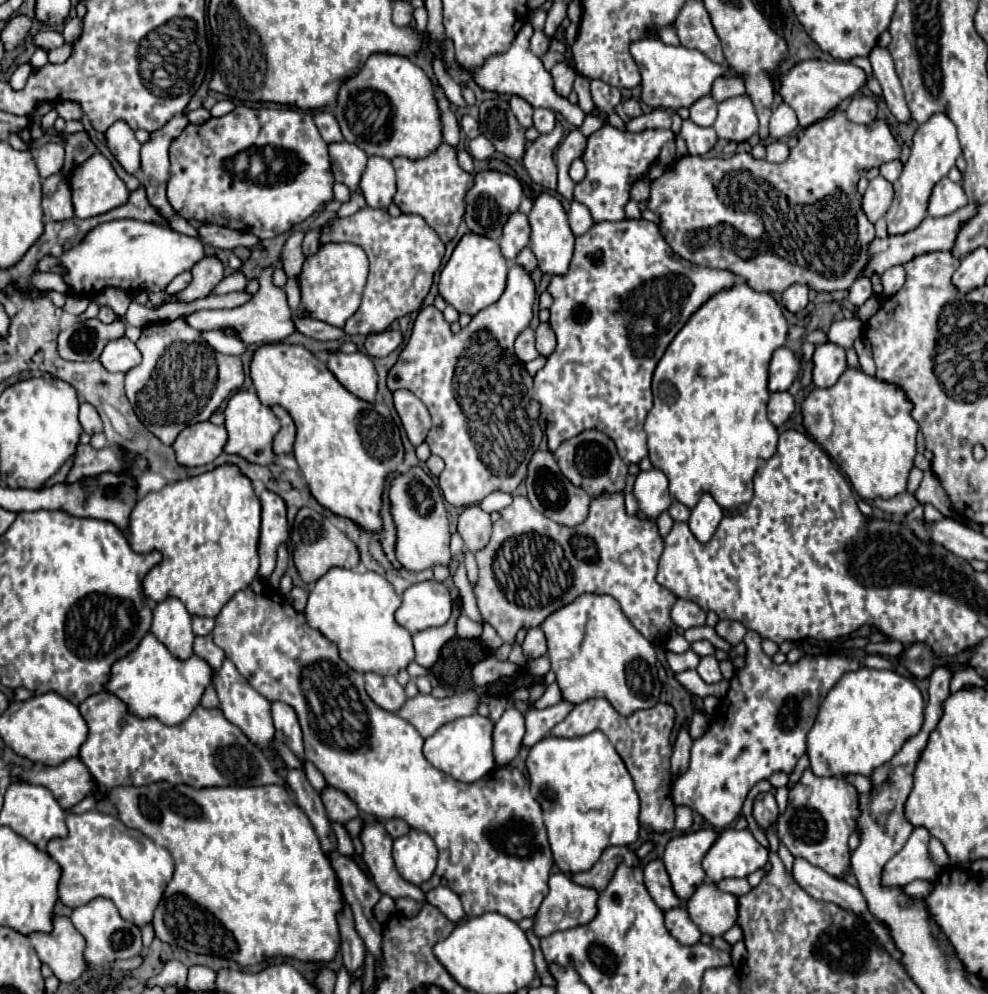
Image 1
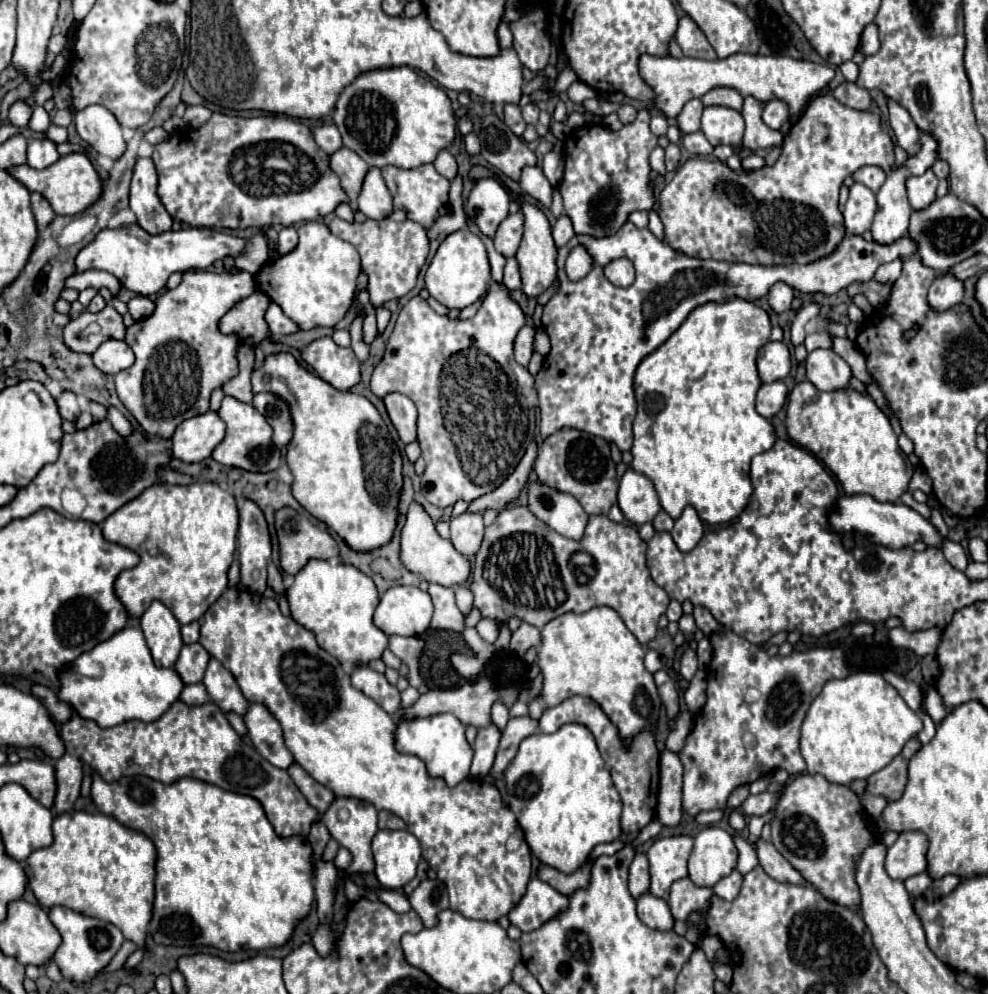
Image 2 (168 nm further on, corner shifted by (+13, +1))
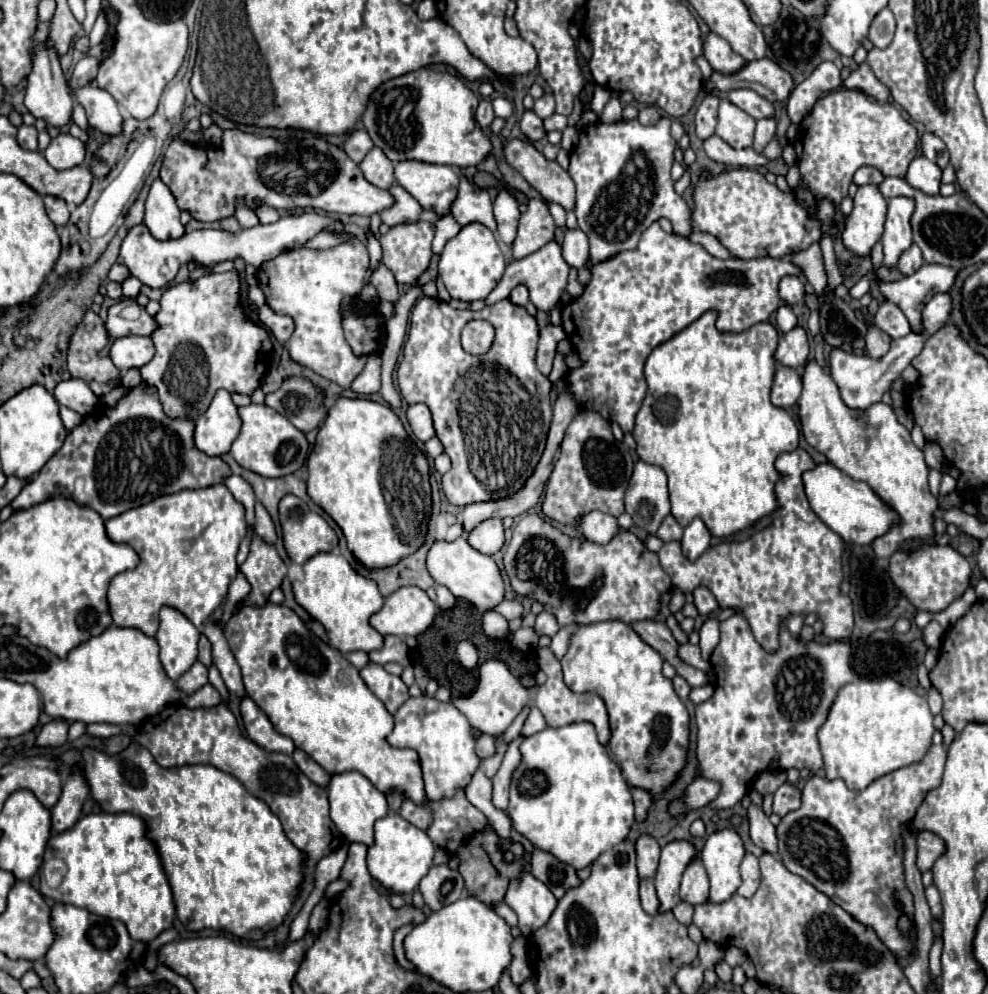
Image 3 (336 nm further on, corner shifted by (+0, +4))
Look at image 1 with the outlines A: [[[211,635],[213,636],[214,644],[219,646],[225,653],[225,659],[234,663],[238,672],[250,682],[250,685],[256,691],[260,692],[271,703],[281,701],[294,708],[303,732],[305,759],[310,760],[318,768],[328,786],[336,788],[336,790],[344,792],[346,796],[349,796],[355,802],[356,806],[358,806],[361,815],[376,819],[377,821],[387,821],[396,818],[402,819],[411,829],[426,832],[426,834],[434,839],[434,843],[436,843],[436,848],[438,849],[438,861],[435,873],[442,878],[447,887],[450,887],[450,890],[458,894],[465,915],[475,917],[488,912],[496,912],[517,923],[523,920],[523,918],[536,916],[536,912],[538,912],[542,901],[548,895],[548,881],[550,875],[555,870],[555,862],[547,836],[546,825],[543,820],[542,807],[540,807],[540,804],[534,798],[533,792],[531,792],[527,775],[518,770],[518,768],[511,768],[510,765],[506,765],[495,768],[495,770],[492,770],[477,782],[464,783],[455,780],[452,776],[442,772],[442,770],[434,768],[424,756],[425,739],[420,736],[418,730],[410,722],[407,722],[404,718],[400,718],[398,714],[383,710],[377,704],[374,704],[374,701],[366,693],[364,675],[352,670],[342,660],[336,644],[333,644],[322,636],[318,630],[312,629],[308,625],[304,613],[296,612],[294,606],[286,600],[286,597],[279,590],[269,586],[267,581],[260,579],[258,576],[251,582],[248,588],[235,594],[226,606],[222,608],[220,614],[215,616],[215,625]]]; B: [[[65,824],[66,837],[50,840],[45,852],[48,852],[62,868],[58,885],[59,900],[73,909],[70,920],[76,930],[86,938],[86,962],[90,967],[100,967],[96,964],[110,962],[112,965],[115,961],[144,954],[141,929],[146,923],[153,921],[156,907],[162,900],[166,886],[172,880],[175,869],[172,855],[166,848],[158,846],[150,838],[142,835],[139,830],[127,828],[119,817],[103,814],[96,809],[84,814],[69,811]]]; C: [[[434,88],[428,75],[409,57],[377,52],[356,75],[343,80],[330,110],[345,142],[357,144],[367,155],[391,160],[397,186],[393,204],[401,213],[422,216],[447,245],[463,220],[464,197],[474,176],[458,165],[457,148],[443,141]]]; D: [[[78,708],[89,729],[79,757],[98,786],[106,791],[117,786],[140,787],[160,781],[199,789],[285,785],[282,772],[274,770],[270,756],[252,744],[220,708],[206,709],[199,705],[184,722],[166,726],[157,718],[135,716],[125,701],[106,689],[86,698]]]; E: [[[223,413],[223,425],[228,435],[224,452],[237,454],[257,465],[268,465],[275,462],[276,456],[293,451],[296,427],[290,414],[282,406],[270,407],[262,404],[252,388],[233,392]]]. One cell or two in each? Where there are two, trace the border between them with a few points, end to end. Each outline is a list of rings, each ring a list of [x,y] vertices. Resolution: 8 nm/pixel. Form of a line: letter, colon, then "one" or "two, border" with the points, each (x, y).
A: one
B: two, border (73, 909), (88, 903), (94, 897), (107, 897), (124, 918), (134, 923), (140, 929)
C: two, border (443, 141), (425, 156), (415, 159), (396, 156), (391, 161)
D: one
E: two, border (272, 407), (271, 411), (280, 425), (271, 442), (271, 450), (275, 457)

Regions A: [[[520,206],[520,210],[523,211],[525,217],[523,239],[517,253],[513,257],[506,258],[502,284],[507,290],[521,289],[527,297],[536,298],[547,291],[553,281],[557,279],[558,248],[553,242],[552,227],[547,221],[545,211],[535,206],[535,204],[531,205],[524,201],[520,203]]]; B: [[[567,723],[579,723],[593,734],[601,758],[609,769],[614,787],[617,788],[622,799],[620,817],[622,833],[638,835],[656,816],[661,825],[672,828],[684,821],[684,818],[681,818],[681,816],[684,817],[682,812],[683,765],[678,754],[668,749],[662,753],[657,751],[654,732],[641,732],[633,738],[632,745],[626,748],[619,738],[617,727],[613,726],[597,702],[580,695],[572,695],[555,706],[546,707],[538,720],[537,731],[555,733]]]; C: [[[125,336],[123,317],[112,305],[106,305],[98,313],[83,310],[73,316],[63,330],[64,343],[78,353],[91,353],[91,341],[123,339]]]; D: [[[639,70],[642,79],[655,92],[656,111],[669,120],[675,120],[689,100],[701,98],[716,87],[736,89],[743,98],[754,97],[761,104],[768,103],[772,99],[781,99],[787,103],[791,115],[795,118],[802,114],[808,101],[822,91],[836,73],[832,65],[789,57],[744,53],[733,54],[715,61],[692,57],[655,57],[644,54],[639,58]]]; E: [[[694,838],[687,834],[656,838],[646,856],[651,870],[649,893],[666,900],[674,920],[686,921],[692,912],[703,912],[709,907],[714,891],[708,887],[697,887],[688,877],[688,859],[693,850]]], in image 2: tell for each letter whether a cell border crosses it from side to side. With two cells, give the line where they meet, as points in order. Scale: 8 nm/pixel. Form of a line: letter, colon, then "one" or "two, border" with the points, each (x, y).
A: two, border (514, 256), (520, 274), (520, 288)
B: two, border (660, 753), (658, 784), (656, 815)
C: one
D: one
E: two, border (687, 877), (678, 878), (670, 885), (666, 899)

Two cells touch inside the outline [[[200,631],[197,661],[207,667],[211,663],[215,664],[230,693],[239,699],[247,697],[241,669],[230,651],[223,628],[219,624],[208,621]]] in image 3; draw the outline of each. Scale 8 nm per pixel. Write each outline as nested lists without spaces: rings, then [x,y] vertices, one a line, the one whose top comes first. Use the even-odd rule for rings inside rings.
[[[208,621],[206,625],[200,628],[211,642],[211,654],[213,664],[218,668],[222,680],[230,693],[239,699],[247,697],[244,688],[241,669],[238,666],[229,644],[223,634],[223,628],[212,621]]]
[[[200,633],[198,641],[198,658],[197,661],[202,662],[204,666],[209,667],[213,663],[211,654],[211,642],[204,633]]]

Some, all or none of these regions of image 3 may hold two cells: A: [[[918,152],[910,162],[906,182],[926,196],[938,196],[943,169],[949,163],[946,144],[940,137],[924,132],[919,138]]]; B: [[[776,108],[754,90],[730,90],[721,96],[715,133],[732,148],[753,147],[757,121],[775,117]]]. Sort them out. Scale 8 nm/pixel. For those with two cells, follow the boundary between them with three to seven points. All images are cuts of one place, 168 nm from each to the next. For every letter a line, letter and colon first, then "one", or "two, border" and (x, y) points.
A: two, border (919, 154), (924, 155), (942, 169)
B: two, border (722, 96), (725, 96), (757, 120)

